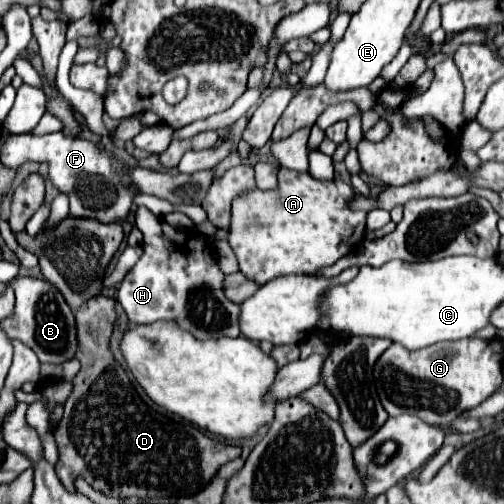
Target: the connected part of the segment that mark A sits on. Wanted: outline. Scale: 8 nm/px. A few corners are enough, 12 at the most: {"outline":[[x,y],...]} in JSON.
{"outline":[[281,167],[231,203],[257,285],[333,265],[365,231],[357,191]]}

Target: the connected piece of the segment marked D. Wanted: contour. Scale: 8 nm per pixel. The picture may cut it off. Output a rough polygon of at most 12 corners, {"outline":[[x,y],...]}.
{"outline":[[115,301],[75,311],[81,371],[57,477],[195,495],[241,445],[147,407],[109,351]]}

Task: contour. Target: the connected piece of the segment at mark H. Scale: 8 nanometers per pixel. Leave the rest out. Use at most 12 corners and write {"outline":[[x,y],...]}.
{"outline":[[137,207],[143,257],[117,301],[129,321],[175,319],[239,337],[209,243]]}

